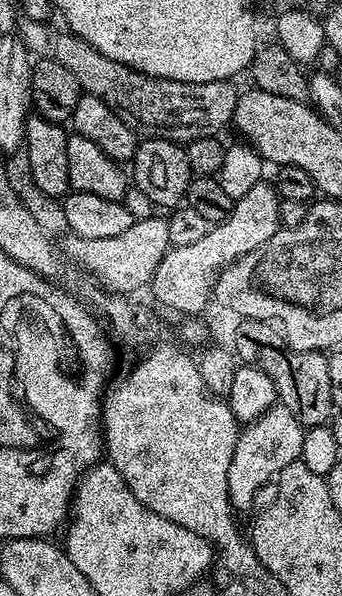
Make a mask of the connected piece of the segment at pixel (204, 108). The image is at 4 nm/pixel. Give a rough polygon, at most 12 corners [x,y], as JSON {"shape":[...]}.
{"shape":[[46,20],[21,21],[28,53],[61,63],[144,138],[222,134],[231,81],[157,79]]}

